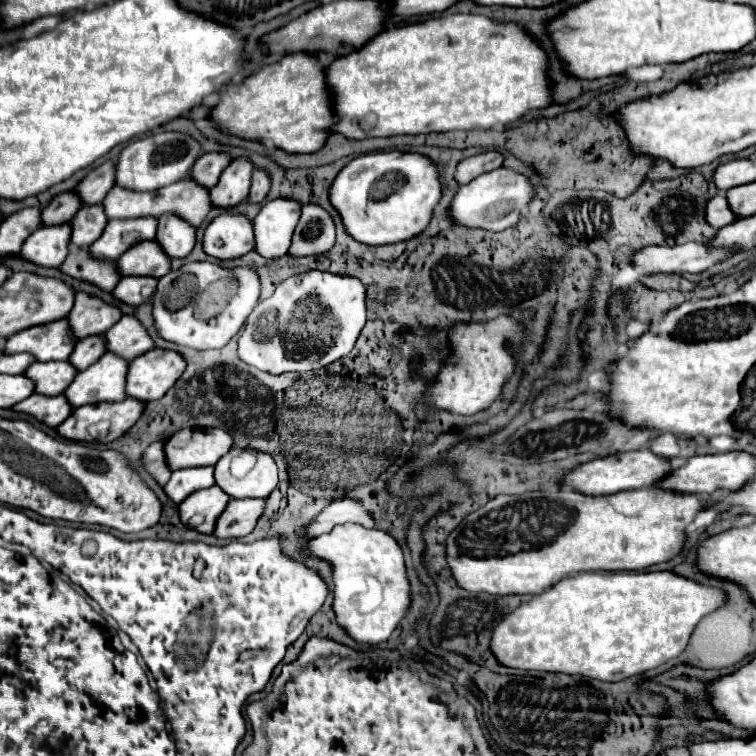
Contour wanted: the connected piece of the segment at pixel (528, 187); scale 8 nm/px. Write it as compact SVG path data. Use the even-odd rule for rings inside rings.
M498 168L460 186L458 194L452 200L450 216L456 224L498 232L498 230L506 230L514 226L520 220L520 212L528 208L534 196L536 196L536 190L528 176L522 176L508 168Z

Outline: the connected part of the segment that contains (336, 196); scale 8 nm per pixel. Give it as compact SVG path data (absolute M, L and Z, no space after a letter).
M372 152L348 162L330 188L330 202L340 212L348 234L368 246L396 244L424 232L442 198L438 164L416 152Z

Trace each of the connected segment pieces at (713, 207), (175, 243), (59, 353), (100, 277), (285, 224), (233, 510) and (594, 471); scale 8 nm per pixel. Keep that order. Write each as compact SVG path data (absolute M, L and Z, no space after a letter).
M714 196L706 208L706 220L714 228L722 228L736 222L736 216L732 216L732 210L728 208L728 202L724 196Z
M160 216L156 240L172 258L184 258L196 244L196 228L184 224L180 216Z
M54 320L52 324L38 324L16 332L6 340L6 354L28 352L38 362L68 360L76 348L76 338L68 328L68 320Z
M88 250L70 252L68 258L64 260L64 264L60 266L60 270L74 276L74 278L88 280L106 292L112 292L120 280L120 272L116 272L116 262L92 260L88 256Z
M268 200L262 206L252 224L256 250L264 258L280 258L288 252L300 210L302 204L296 204L296 200Z
M242 498L230 500L224 514L216 522L214 536L218 538L242 538L250 534L264 514L266 498Z
M644 448L644 450L632 450L632 452L616 452L612 456L586 462L580 468L566 474L564 482L568 486L574 486L582 494L614 494L618 490L660 486L670 470L672 470L672 464L668 458L654 454L650 448Z

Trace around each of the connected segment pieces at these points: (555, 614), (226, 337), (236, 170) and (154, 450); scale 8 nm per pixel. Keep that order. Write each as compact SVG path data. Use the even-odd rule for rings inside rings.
M586 572L562 578L546 592L508 614L492 634L494 656L510 668L582 674L604 682L620 682L644 674L664 662L678 658L696 628L696 624L726 604L726 592L714 586L694 582L674 572Z
M188 262L174 274L174 278L172 278L172 272L168 272L168 276L162 276L158 282L158 290L152 298L156 328L162 338L176 342L178 346L188 346L188 348L196 348L196 350L222 348L246 324L250 312L258 304L258 298L260 298L260 276L256 270L252 270L248 266L228 270L216 262ZM230 276L234 276L238 280L238 294L230 300L230 304L224 308L222 314L218 314L210 320L198 320L194 316L194 296L200 290L204 290L210 282L214 282L218 278L230 278Z
M250 158L232 160L232 164L222 172L218 184L212 188L214 206L232 208L246 200L252 184L252 172L254 164L250 162Z
M160 440L160 442L154 442L146 448L144 452L144 464L146 464L146 470L164 486L168 480L170 480L170 474L172 470L168 468L168 464L164 464L164 444L166 440Z

